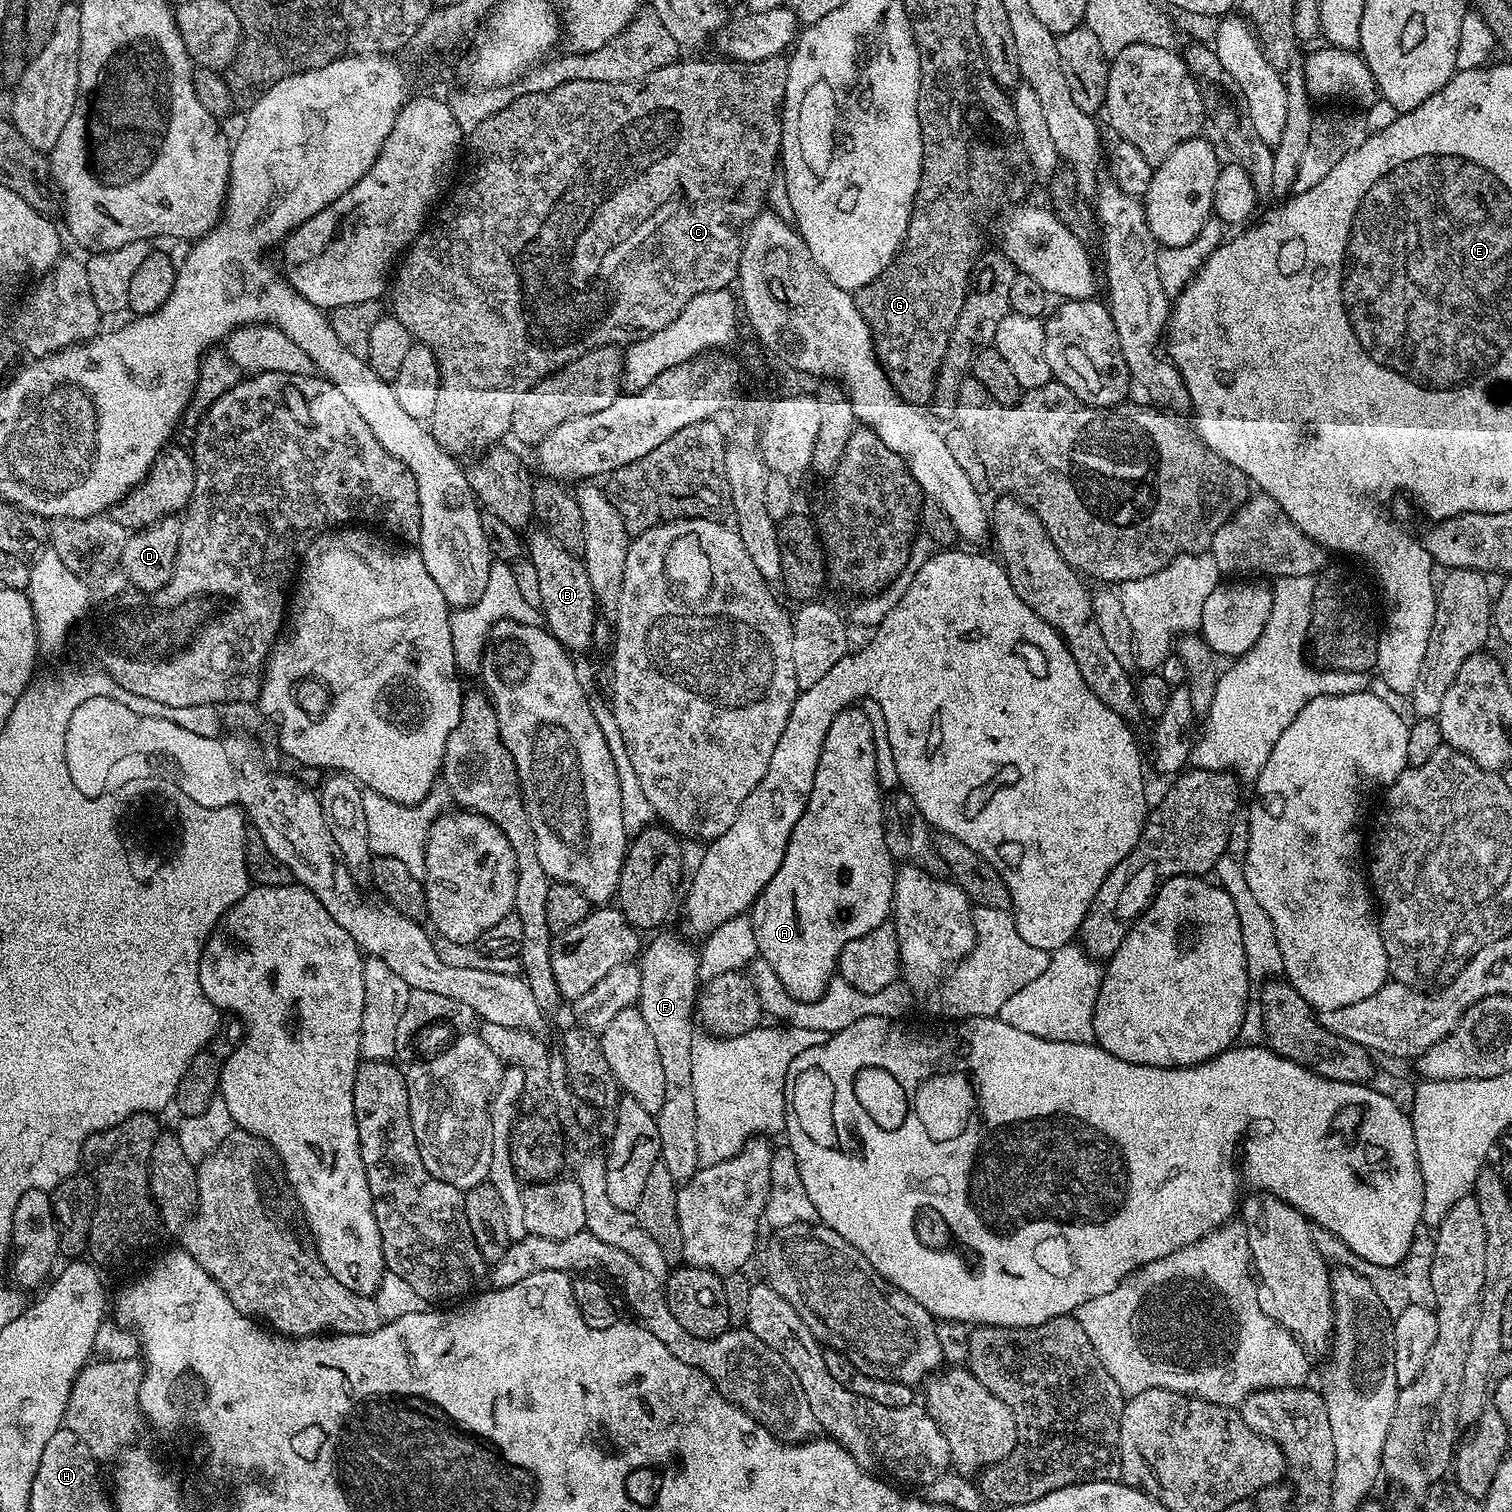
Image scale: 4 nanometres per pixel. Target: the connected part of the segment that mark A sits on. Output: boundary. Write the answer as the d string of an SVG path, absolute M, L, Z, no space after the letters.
M853 706L842 708L840 712L827 721L826 731L822 736L822 747L818 758L818 770L814 774L814 790L808 799L806 810L802 818L798 818L798 826L794 826L794 834L790 834L790 842L786 846L786 854L782 858L782 866L778 866L778 874L770 878L770 882L762 890L755 904L750 909L750 919L754 926L754 938L758 942L759 959L770 962L774 974L778 974L782 986L794 994L799 1000L817 1000L828 988L828 984L838 972L840 955L846 946L854 938L862 938L862 934L870 934L870 930L885 923L892 915L892 899L894 898L894 882L896 881L897 861L886 848L884 841L884 808L885 801L881 798L882 789L876 781L876 759L874 758L874 730L870 726L870 718L866 718L863 707Z

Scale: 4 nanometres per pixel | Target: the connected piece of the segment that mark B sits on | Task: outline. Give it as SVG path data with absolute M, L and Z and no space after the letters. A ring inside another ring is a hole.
M546 530L539 531L527 533L526 556L532 559L532 568L536 571L536 592L540 595L538 607L543 623L562 647L574 654L587 653L588 647L594 644L598 605L583 559L562 547Z

